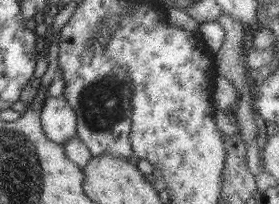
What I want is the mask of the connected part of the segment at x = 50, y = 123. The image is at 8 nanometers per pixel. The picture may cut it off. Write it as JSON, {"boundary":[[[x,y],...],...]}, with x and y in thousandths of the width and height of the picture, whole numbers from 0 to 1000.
{"boundary":[[[168,471],[143,549],[151,627],[186,696],[222,711],[276,657],[272,554],[226,475]]]}

